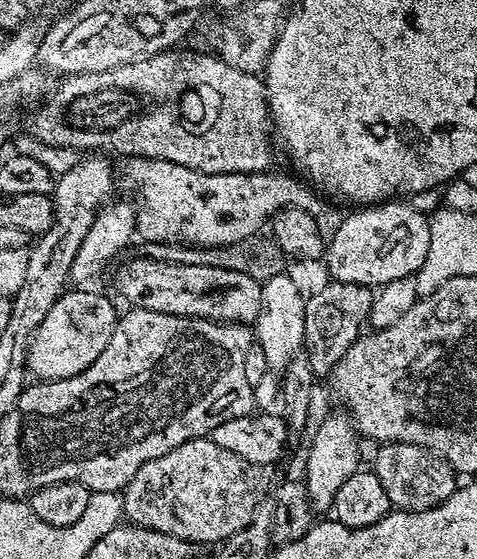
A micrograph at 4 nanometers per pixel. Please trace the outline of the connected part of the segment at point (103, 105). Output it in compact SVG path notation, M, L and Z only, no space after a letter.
M180 50L159 51L157 55L135 59L106 72L63 76L52 96L35 108L31 136L48 146L72 147L77 153L95 149L137 159L161 159L196 170L198 174L267 172L273 166L274 132L272 120L268 118L268 95L264 92L263 78L226 65L219 54L191 55Z

